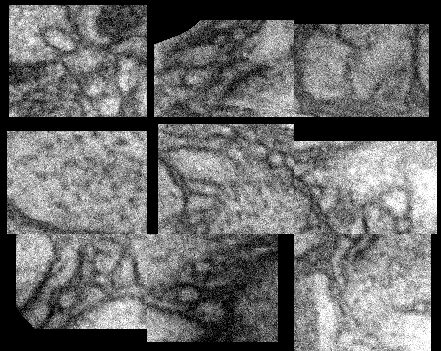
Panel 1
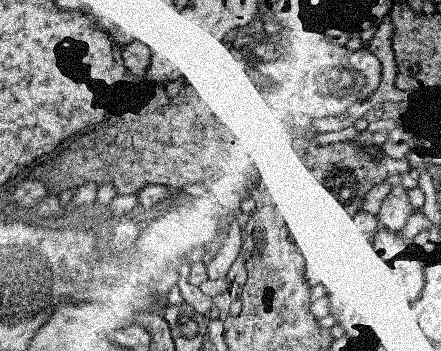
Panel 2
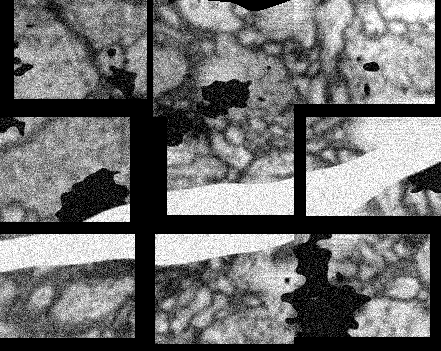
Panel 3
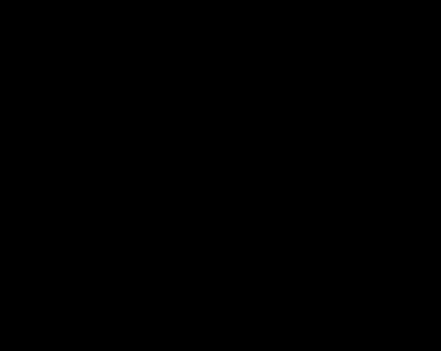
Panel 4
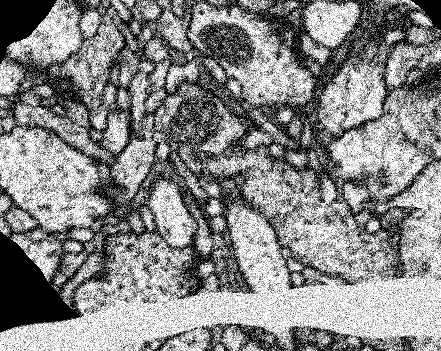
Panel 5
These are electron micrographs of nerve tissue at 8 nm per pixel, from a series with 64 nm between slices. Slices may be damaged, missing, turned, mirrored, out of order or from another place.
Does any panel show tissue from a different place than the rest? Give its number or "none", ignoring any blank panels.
none

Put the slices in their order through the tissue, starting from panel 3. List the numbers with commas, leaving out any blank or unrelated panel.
3, 2, 1, 5

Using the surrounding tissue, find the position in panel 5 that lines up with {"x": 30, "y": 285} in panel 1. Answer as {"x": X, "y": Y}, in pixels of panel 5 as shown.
{"x": 26, "y": 49}

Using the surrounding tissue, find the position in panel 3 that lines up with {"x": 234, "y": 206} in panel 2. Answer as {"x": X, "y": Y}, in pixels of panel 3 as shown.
{"x": 207, "y": 270}

